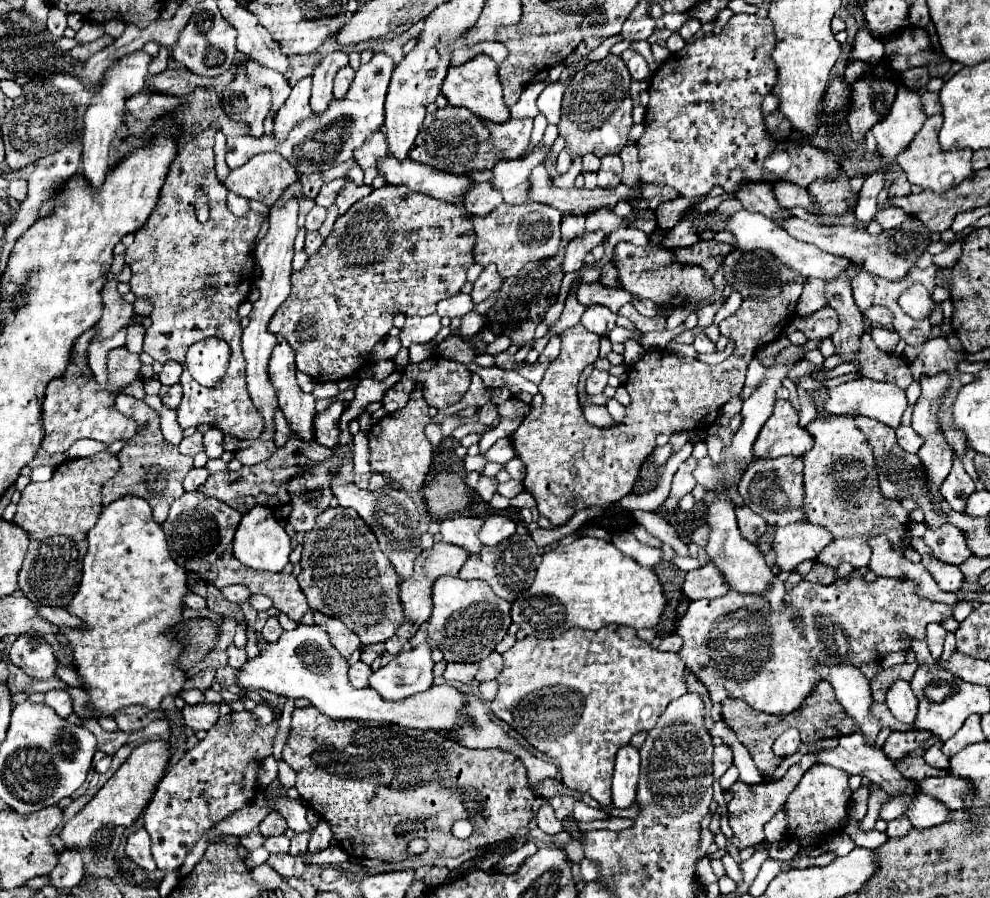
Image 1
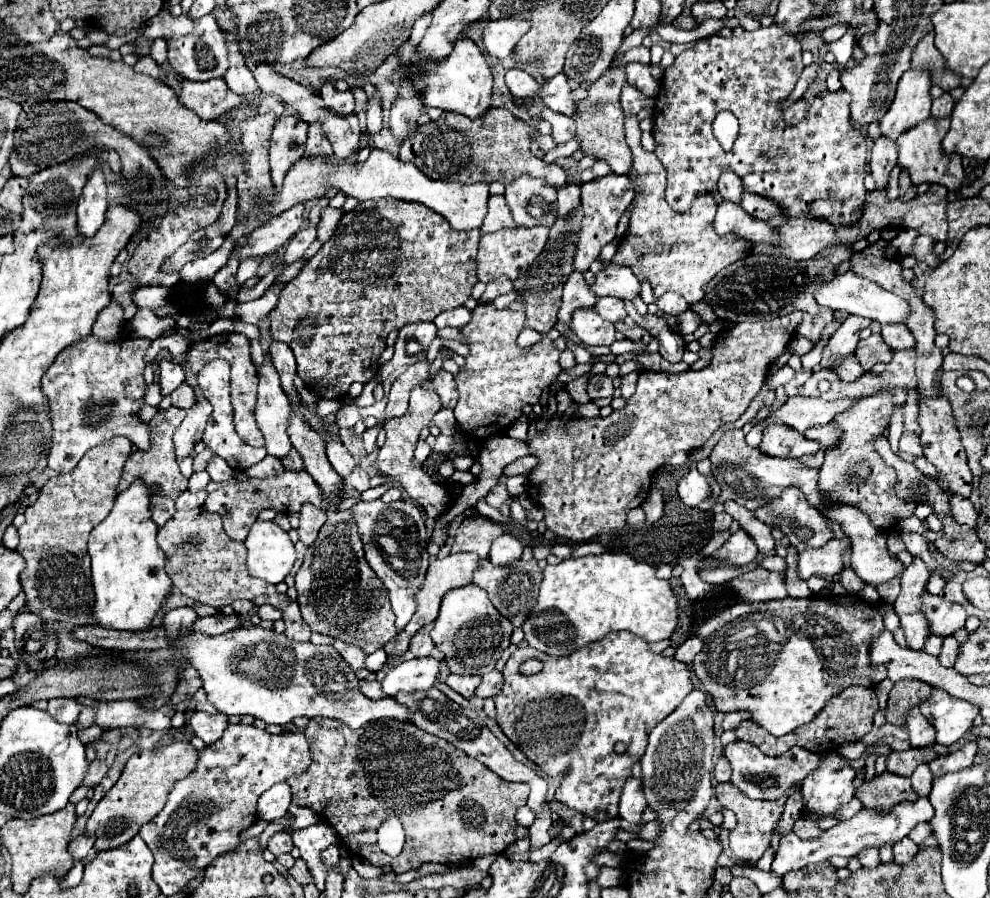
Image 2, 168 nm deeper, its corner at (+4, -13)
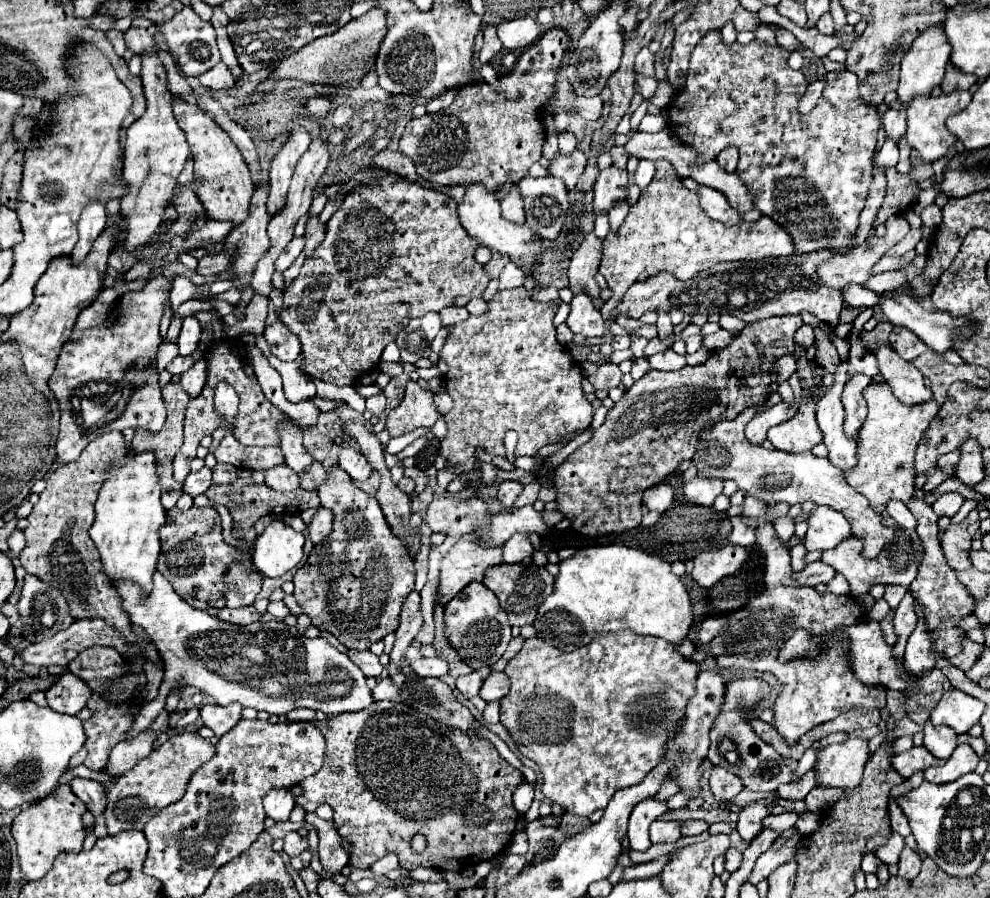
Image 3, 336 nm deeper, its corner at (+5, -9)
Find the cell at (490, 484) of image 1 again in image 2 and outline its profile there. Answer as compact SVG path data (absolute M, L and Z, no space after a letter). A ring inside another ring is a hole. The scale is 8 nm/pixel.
M496 484L494 490L490 490L490 492L486 494L486 502L488 502L490 506L494 506L494 508L500 508L506 498L508 498L508 492L506 492L506 486L504 486L504 484Z

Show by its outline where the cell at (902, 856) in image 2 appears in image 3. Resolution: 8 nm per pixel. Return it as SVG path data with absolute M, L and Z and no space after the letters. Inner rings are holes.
M903 848L901 860L899 860L899 876L905 880L913 880L921 870L921 858L915 850Z

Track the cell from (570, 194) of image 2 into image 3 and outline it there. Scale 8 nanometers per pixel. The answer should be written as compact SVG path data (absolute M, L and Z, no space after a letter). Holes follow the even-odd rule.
M575 150L569 158L563 158L563 154L559 154L559 158L555 162L551 162L549 174L563 178L567 190L571 190L577 184L579 176L583 174L585 164L587 164L587 156L581 150Z

